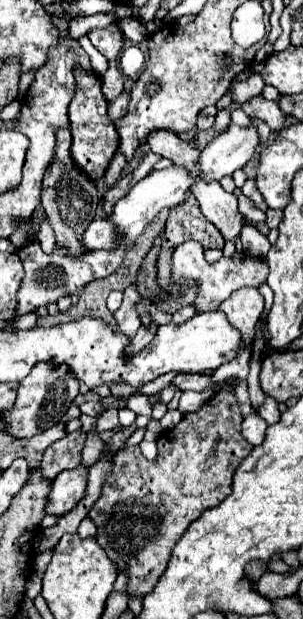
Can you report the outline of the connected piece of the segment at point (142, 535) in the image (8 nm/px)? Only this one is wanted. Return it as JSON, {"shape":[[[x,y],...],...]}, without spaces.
{"shape":[[[222,390],[198,411],[186,413],[178,427],[162,433],[156,461],[146,461],[139,445],[126,447],[112,457],[112,471],[88,517],[98,527],[100,547],[118,569],[128,573],[130,595],[150,593],[188,525],[204,509],[216,507],[230,495],[232,475],[252,451],[252,445],[240,435],[242,420],[232,391]]]}

